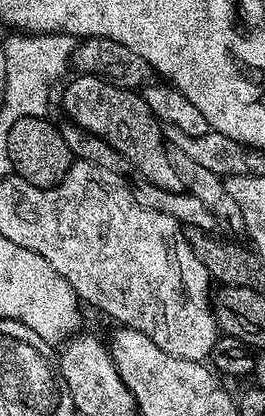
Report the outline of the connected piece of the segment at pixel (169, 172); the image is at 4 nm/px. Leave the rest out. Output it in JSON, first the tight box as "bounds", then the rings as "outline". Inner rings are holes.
{"bounds":[61,74,184,191],"outline":[[[79,74],[74,78],[76,80],[68,79],[65,84],[61,108],[67,111],[66,119],[81,126],[89,134],[97,134],[97,138],[109,142],[109,146],[120,152],[143,180],[153,182],[153,186],[161,186],[161,190],[184,191],[177,170],[173,170],[169,162],[168,145],[163,139],[160,120],[153,114],[153,110],[149,110],[142,95],[129,88],[113,86],[99,76]]]}

